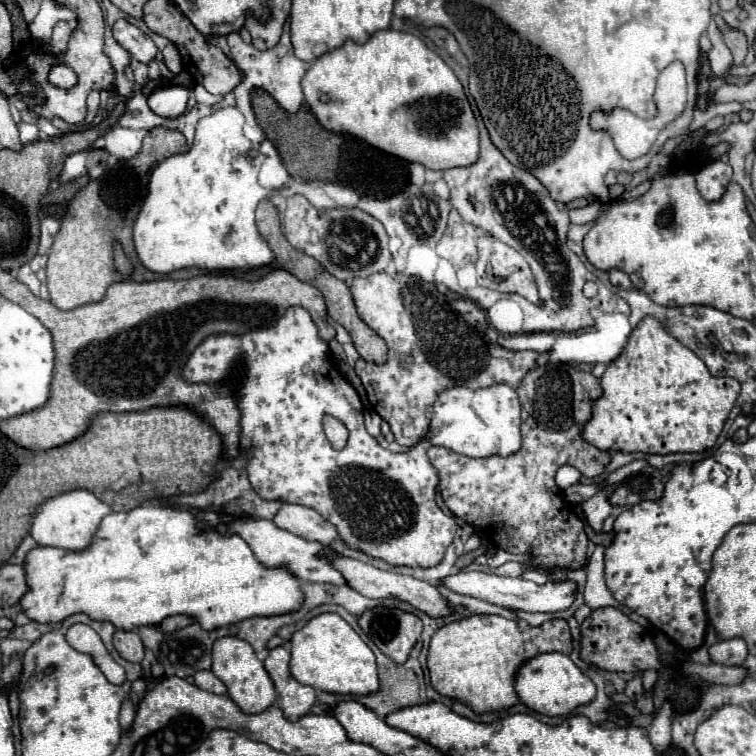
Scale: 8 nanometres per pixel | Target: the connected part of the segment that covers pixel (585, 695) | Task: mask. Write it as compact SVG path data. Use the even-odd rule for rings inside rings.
M551 652L529 658L523 666L519 666L515 674L515 692L519 700L545 716L565 716L571 714L577 706L587 704L595 698L595 684L571 662L569 656Z

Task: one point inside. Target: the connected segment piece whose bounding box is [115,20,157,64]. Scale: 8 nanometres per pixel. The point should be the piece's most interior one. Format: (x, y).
(141, 47)

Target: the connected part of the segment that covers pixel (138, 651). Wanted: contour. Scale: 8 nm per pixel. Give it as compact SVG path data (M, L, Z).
M117 630L113 636L113 646L119 652L121 658L129 662L141 662L143 660L143 644L137 632L127 632L127 630Z

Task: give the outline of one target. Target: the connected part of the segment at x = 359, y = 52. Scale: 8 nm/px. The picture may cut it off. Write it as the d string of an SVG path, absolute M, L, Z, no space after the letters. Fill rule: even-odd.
M379 30L365 44L345 42L317 58L301 80L305 102L323 128L341 134L353 134L367 144L403 158L419 162L429 170L449 170L471 166L479 158L479 128L463 84L455 72L427 44L407 32Z

